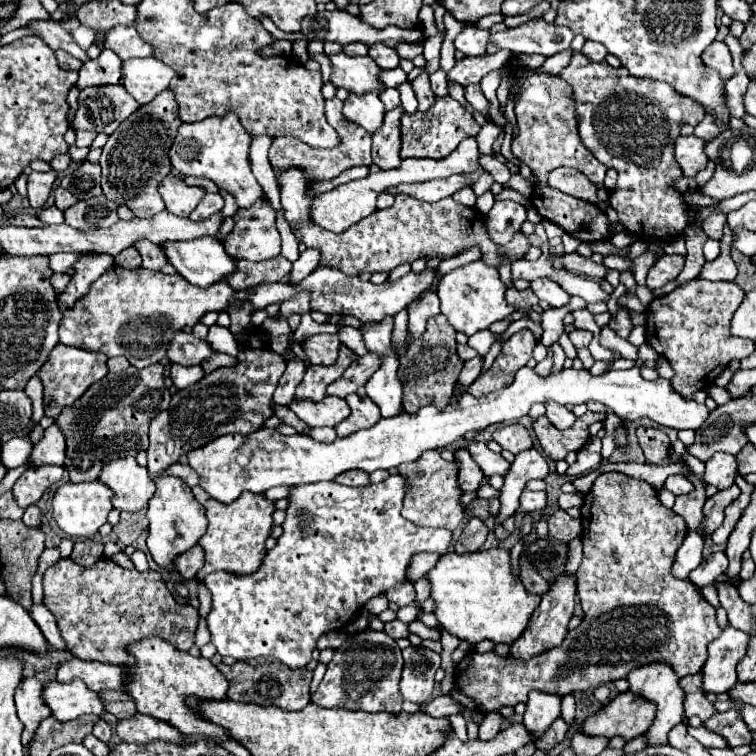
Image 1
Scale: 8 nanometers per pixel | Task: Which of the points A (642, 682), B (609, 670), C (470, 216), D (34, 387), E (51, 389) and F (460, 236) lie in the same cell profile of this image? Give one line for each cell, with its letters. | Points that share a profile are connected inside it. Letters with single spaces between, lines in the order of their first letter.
A
B
C F
D
E

